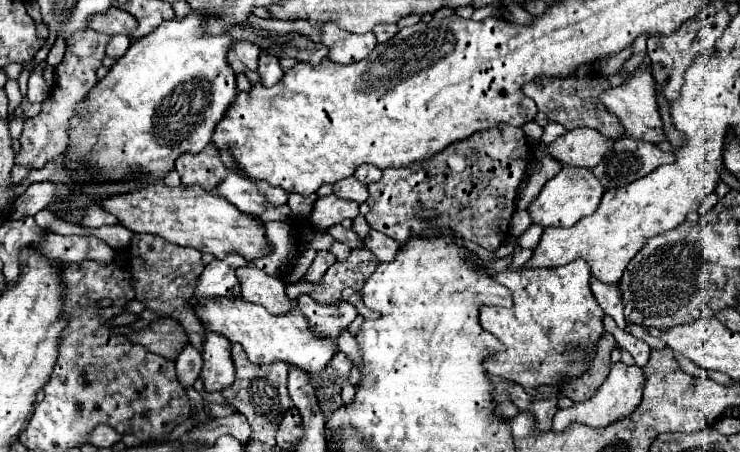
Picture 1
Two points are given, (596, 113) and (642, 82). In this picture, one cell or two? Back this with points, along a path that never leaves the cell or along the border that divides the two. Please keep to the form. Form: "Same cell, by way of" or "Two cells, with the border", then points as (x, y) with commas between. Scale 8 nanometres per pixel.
Two cells, with the border (626, 136), (621, 120), (600, 102), (599, 97), (607, 89), (624, 85), (627, 81), (630, 81), (635, 76), (635, 72)

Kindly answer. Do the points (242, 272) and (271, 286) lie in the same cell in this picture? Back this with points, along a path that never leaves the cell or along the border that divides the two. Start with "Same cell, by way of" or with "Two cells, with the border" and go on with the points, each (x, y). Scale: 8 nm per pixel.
Same cell, by way of (259, 279)

